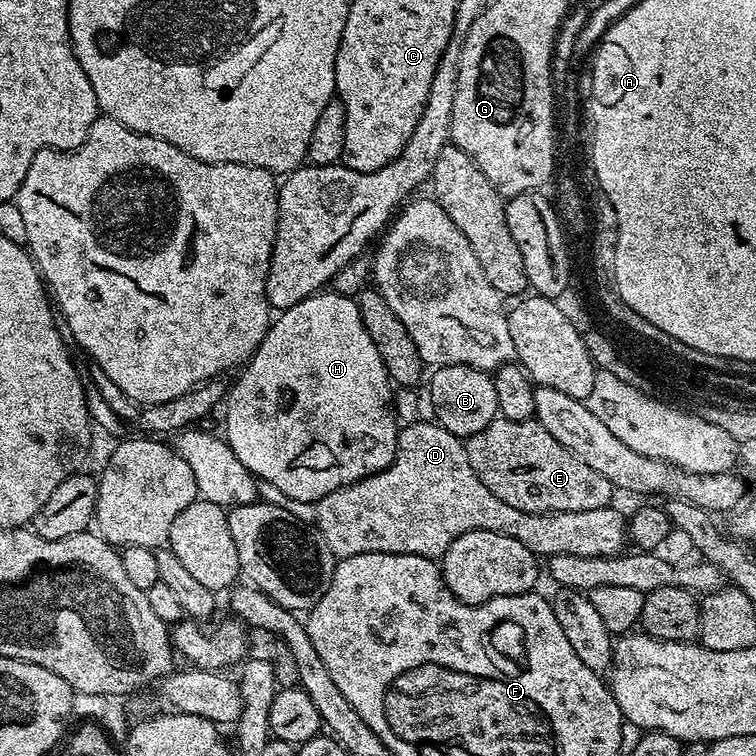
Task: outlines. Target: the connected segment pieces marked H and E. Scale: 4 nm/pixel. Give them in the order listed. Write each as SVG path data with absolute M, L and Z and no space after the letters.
M321 290L315 296L307 296L302 302L294 306L283 309L268 325L268 333L262 338L258 350L252 355L251 360L243 365L240 377L236 380L236 385L231 385L226 396L226 407L224 412L224 432L230 450L252 471L252 475L257 481L265 484L278 486L286 498L298 498L298 502L310 502L315 504L326 494L330 494L339 488L350 486L367 476L378 474L386 470L392 464L392 459L396 457L396 438L398 435L398 419L393 411L394 388L390 383L386 366L378 354L377 347L374 346L373 339L366 332L363 325L362 314L359 312L357 301L351 296L339 296L337 292L331 290Z
M497 418L478 434L467 437L466 447L474 474L482 478L482 486L502 498L506 506L527 512L569 512L570 510L598 510L613 503L612 484L598 470L590 470L582 458L570 454L534 418L510 422Z

